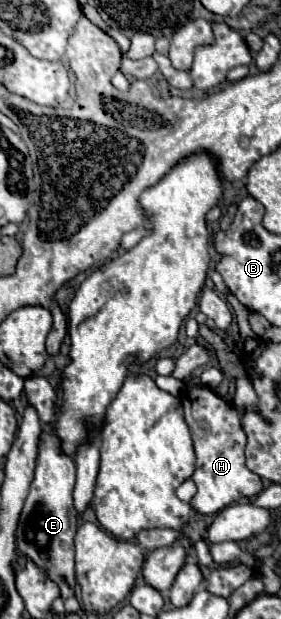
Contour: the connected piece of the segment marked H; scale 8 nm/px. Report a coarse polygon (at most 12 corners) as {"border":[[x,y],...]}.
{"border":[[205,385],[185,395],[197,455],[191,507],[259,495],[241,413]]}

